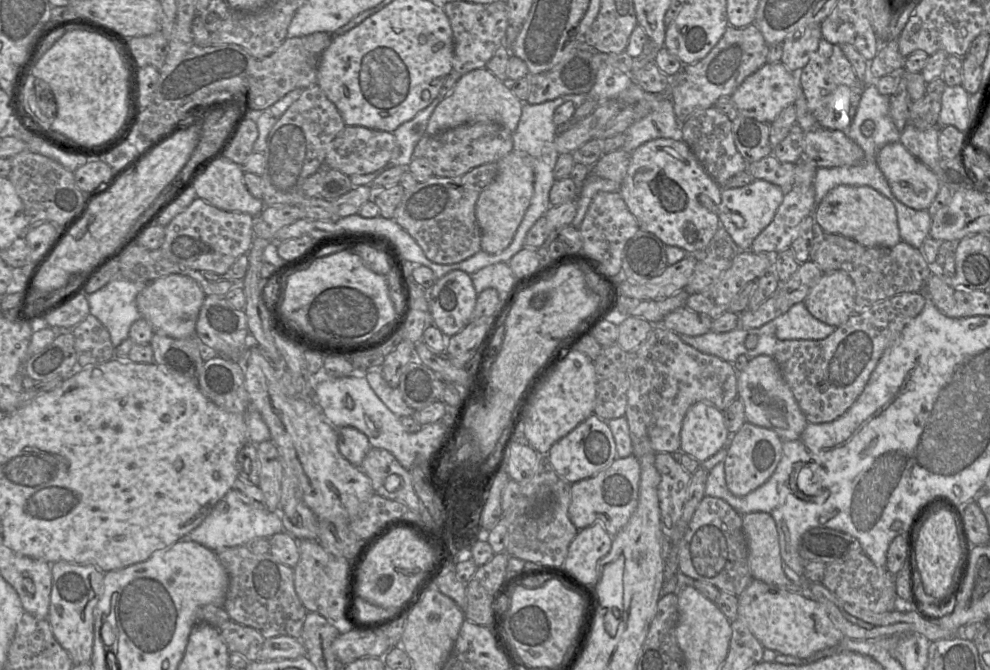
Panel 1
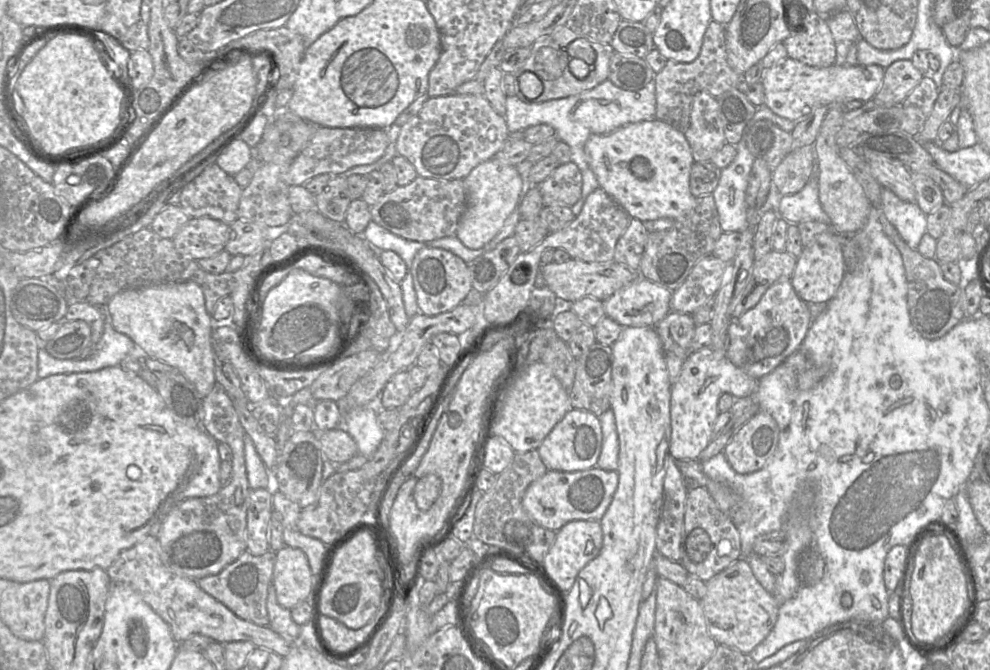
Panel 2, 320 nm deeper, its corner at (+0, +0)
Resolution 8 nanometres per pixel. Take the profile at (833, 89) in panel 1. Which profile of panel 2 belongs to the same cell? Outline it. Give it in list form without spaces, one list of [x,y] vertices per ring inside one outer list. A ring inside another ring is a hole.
[[[800,8],[799,17],[789,25],[790,27],[792,34],[782,42],[786,48],[787,57],[817,68],[835,64],[836,46],[825,16]]]

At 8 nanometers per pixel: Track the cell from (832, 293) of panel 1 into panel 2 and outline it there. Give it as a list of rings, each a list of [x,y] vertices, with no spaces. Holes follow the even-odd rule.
[[[824,232],[803,248],[797,258],[794,272],[790,278],[793,289],[805,303],[828,303],[839,289],[845,275],[845,260],[841,245],[837,241],[839,232]]]

